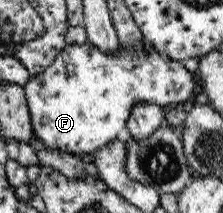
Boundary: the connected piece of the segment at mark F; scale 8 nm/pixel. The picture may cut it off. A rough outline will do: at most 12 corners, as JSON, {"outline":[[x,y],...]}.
{"outline":[[147,44],[66,45],[24,85],[33,137],[94,154],[198,87]]}

